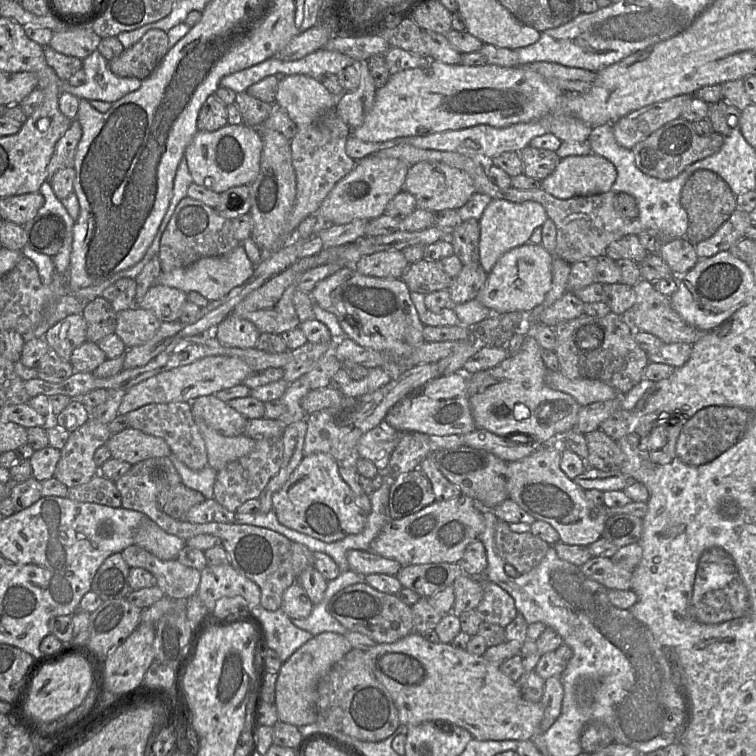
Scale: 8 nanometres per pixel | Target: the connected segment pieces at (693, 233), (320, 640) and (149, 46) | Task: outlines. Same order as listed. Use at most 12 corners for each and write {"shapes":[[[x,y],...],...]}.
{"shapes":[[[698,169],[681,192],[693,244],[715,234],[738,208],[717,173]],[[314,635],[285,662],[275,687],[279,721],[316,723],[317,684],[352,648]],[[149,30],[109,61],[119,77],[146,79],[170,49]]]}

